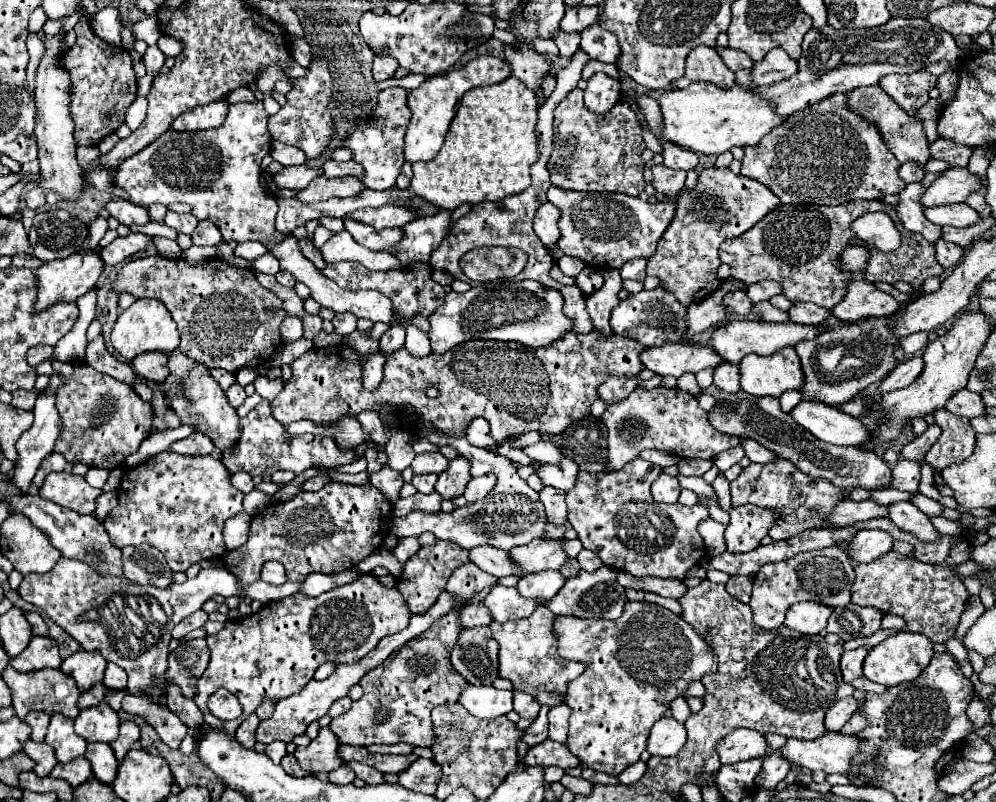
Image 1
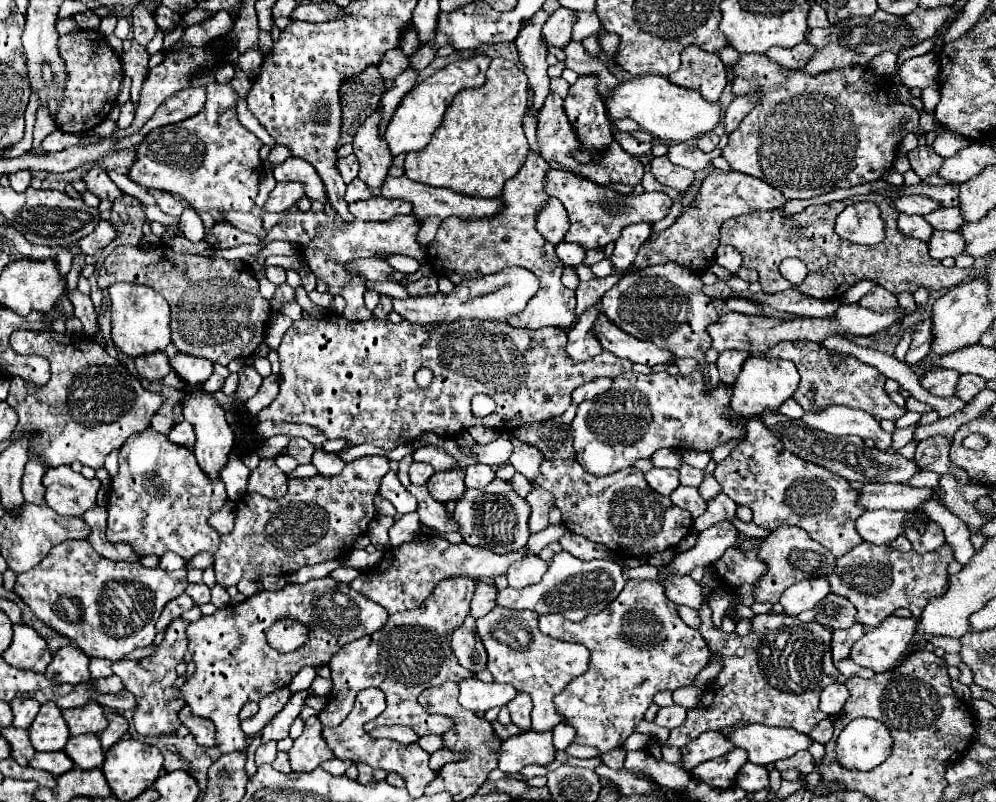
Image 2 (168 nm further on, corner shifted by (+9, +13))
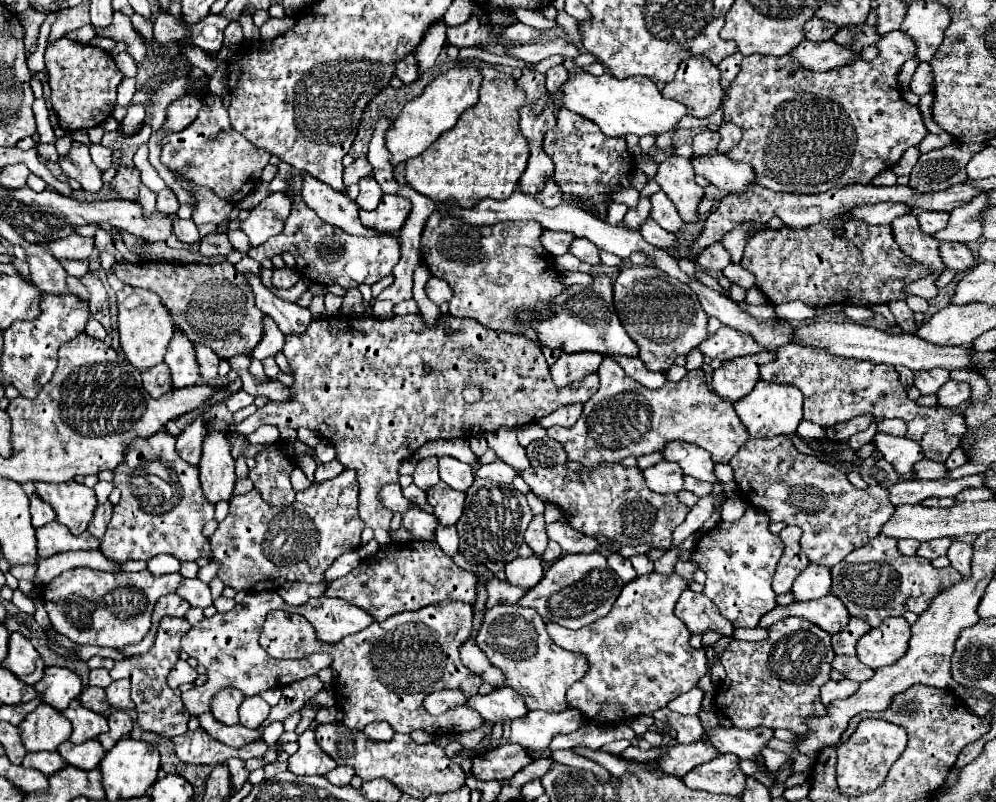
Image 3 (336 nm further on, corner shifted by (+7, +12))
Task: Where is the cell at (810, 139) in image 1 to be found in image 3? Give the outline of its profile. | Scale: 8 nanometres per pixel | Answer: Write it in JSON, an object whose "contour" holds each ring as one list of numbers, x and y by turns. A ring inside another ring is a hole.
{"contour":[[891,30,889,34,885,34,881,38,881,42,877,44,881,56,873,62,863,62,863,60,855,60,851,64,845,64,845,66,839,66,839,68,833,68,833,70,827,70,827,72,811,72,811,70,805,70,799,62,793,62,788,54,780,57,774,56,762,56,759,54,751,54,751,56,745,56,743,62,741,62,741,72,737,74,737,78,733,80,731,88,727,90,727,98,723,102,723,114,725,114,725,120,731,120,735,122,737,126,743,128,743,138,737,146,733,146,729,152,727,152,727,158,731,160,739,160,739,162,747,162,753,166,755,170,755,178,757,178,757,184,769,188,769,190,775,190,775,192,797,192,797,194,817,194,817,192,827,192,831,188,841,188,841,186,847,186,847,184,869,184,879,172,883,170,889,170,893,168,899,158,903,156,903,152,909,148,909,146,917,146,927,134,929,130,925,128,923,124,923,116,919,112,917,106,909,104,903,100,901,96,901,88,899,88,899,82,897,82,897,74,899,74,899,68,905,60,913,58,915,52,917,52,917,44,901,30]]}

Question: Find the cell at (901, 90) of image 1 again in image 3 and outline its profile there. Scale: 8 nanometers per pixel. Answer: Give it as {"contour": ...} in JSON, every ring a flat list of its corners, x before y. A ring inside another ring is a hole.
{"contour":[[921,62,919,68,915,70,915,74,911,78,911,90,919,96,933,90,933,72,931,72,929,62]]}

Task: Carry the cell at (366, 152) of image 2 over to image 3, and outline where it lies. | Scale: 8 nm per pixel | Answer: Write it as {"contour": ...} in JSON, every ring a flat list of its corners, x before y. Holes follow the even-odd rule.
{"contour":[[373,176,361,178,359,180,359,188,361,188,359,198,357,198,359,208,363,208,363,210,375,210,375,206,383,198,383,192,381,192,381,186,377,184,377,180]]}

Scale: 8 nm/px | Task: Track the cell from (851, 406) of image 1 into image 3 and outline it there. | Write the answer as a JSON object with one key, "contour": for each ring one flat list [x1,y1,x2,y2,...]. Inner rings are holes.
{"contour":[[789,342,789,344,785,344,777,350,773,362,767,362,767,364,761,366,761,378,767,380,767,382,781,382,781,384,797,386,805,396,805,406,803,406,805,420,811,420,811,422,815,422,823,428,833,426,837,422,851,420,853,416,859,416,859,414,865,414,865,412,871,412,877,418,901,418,907,424,905,438,915,440,923,448,925,458,929,458,929,460,945,462,947,456,951,454,951,450,959,446,961,436,967,430,965,418,959,416,959,414,953,414,949,408,943,408,943,406,923,408,923,406,917,406,913,400,909,400,907,392,903,390,903,386,899,382,899,374,893,366,865,362,865,360,857,360,857,358,835,356,835,354,827,352,825,348,813,348,813,346,803,346,803,344,797,344,797,342]]}

